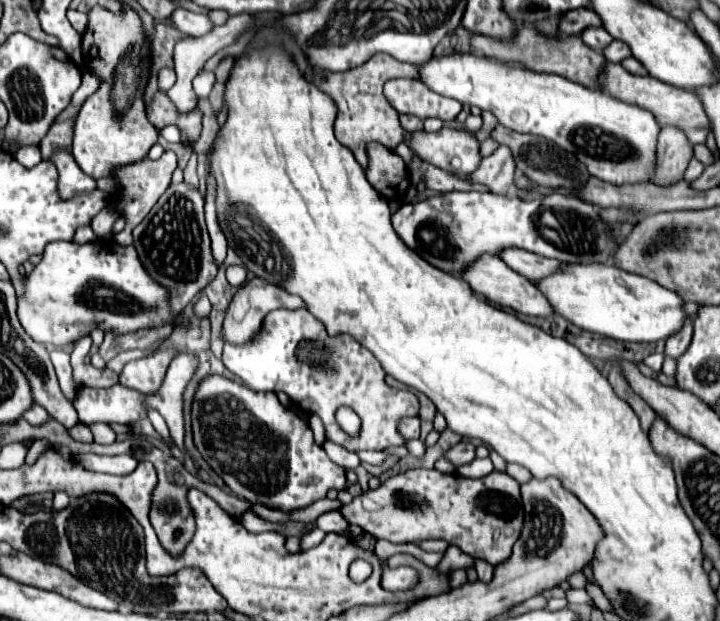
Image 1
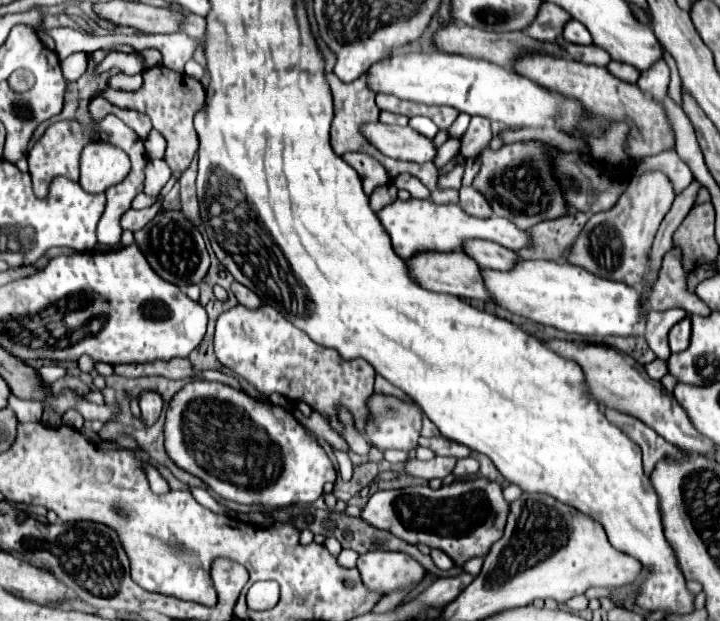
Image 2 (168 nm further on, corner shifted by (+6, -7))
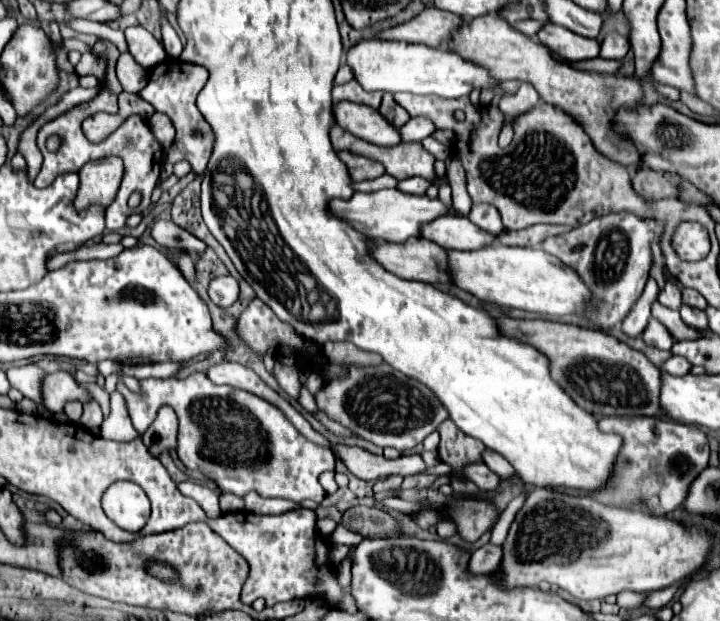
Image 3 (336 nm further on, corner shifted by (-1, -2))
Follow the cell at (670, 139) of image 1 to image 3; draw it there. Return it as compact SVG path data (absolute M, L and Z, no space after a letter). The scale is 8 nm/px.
M632 211L608 213L592 219L586 225L572 229L570 233L548 237L544 241L544 251L558 257L564 265L576 269L592 293L600 299L598 311L588 315L590 321L610 327L620 323L636 299L642 295L644 285L650 277L652 267L652 219L640 217Z

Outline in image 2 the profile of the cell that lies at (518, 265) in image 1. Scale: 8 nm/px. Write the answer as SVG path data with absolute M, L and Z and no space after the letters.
M465 240L461 248L477 264L481 264L481 268L509 270L517 262L517 254L513 250L503 248L501 244L495 244L495 242L487 242L487 240Z

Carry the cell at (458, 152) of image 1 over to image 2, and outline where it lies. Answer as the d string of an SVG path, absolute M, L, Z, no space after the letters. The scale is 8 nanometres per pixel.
M367 122L361 126L361 134L389 158L409 160L409 162L431 162L437 148L431 140L405 126L387 126L381 122Z

